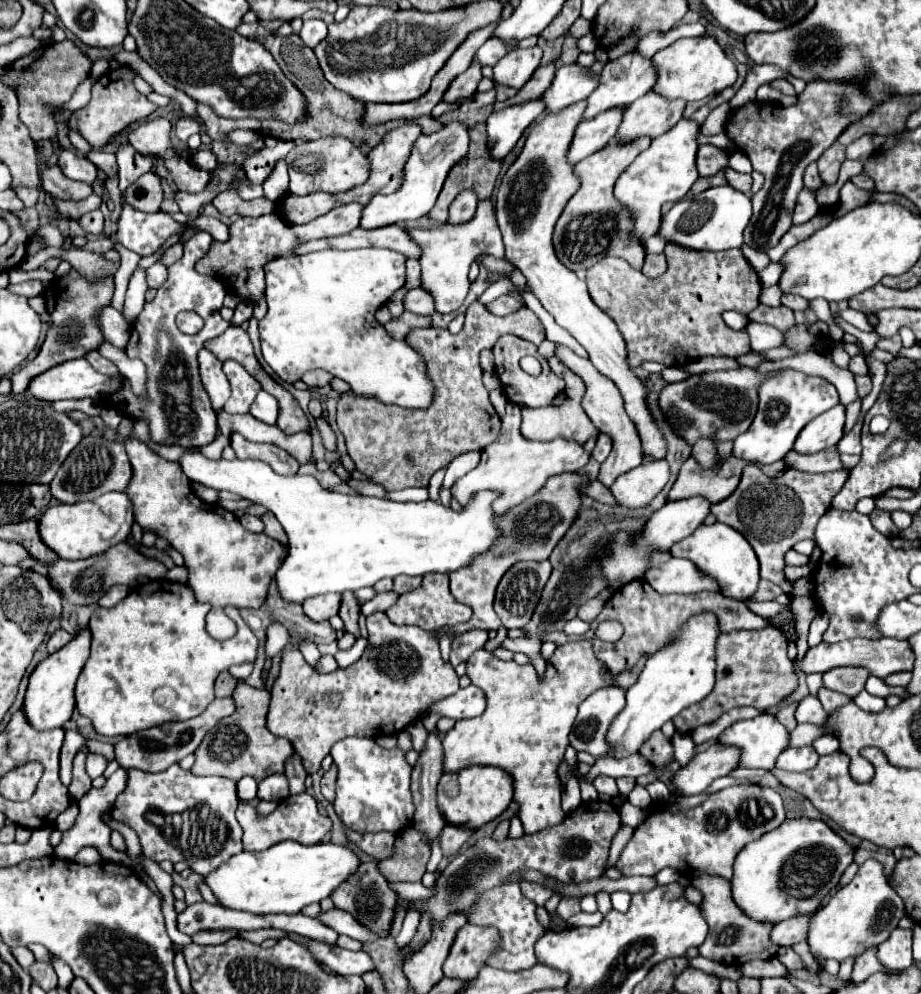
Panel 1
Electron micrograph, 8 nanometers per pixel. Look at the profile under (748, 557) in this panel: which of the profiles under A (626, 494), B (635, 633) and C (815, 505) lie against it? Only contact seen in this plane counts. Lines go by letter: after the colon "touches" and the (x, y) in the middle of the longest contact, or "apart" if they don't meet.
A: apart
B: touches (729, 597)
C: touches (747, 542)

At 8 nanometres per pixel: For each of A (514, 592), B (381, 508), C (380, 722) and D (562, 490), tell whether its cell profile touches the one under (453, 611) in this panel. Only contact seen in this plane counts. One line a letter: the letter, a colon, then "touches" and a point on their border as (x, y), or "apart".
A: apart
B: touches (435, 573)
C: touches (406, 624)
D: touches (459, 602)

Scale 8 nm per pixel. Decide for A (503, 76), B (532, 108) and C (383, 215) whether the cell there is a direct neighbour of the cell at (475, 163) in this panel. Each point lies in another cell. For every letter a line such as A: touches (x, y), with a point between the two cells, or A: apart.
A: apart
B: touches (488, 144)
C: touches (460, 160)

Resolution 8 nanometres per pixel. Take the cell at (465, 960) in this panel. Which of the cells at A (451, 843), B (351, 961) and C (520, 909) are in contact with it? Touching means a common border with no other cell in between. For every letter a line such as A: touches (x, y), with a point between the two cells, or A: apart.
A: apart
B: apart
C: touches (493, 928)

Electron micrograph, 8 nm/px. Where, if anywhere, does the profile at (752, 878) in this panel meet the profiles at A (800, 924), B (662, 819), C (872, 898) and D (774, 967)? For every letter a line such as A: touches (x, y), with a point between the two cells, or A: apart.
A: touches (794, 916)
B: touches (753, 841)
C: touches (826, 900)
D: apart

